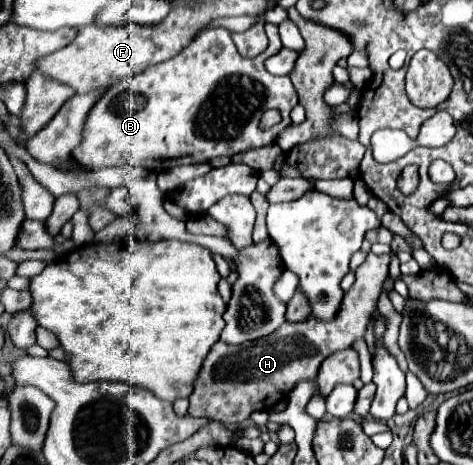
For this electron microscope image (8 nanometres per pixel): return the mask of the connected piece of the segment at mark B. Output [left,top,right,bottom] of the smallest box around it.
[72,23,298,171]

